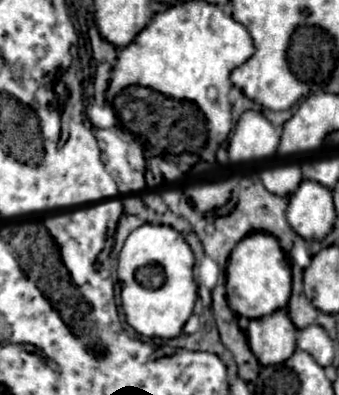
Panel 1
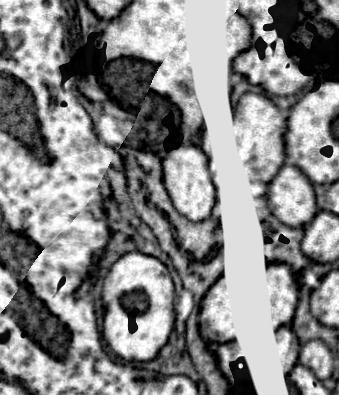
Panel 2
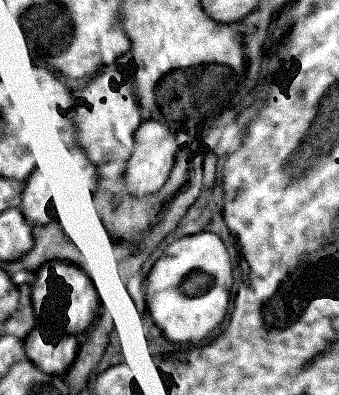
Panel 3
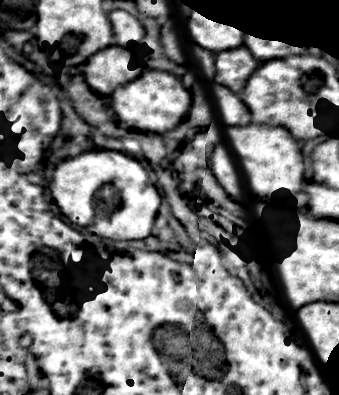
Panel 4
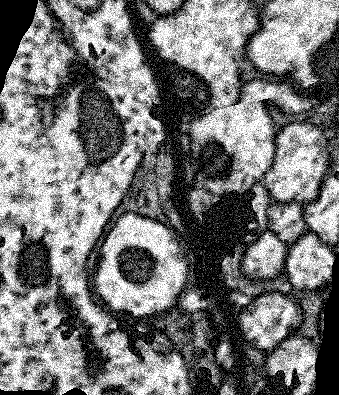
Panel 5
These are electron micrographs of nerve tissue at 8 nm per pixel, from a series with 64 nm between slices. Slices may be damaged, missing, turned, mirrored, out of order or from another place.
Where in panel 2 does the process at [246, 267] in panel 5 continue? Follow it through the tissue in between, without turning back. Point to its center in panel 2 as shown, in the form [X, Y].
[326, 239]

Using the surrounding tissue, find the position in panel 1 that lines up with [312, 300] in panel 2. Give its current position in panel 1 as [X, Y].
[306, 281]

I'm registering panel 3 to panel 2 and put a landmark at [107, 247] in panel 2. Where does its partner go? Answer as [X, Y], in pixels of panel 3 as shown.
[228, 228]

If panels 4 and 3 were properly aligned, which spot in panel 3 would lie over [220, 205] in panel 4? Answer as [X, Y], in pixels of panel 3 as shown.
[186, 169]

